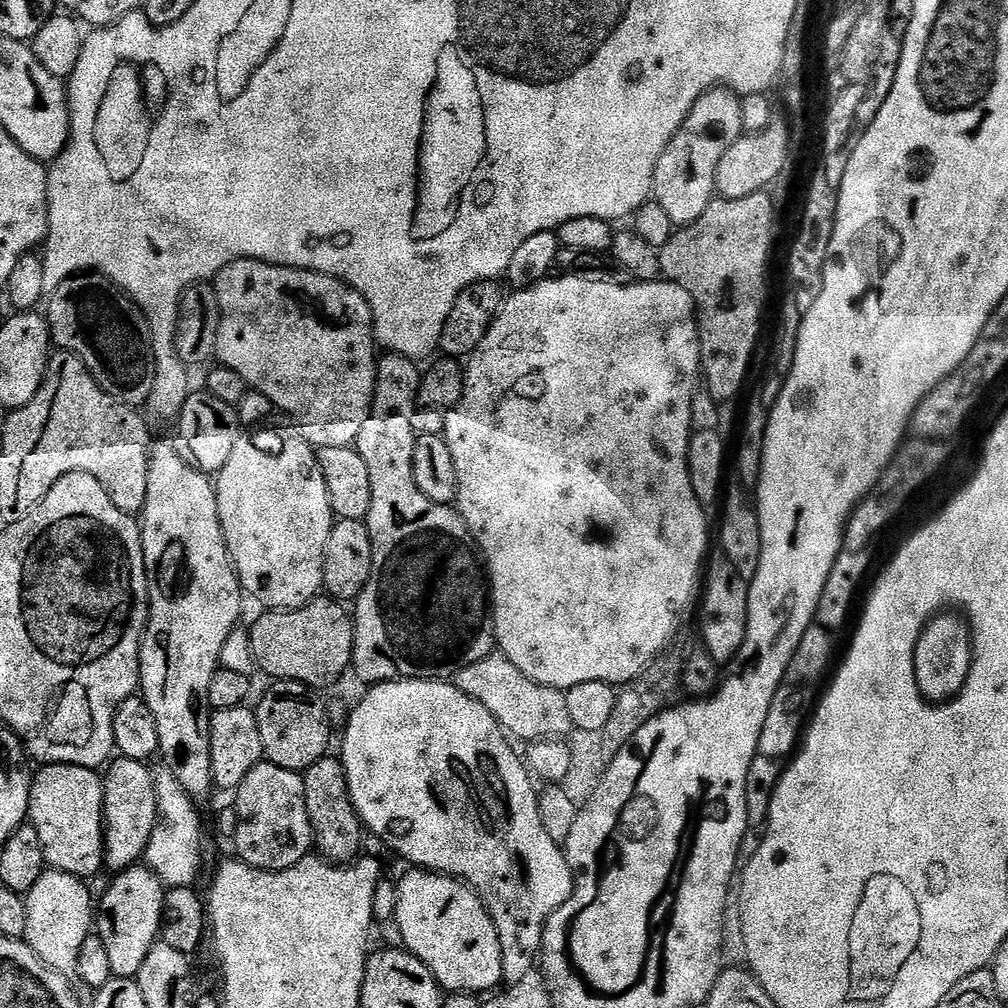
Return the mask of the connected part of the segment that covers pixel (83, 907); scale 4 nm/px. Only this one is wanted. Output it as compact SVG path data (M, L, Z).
M46 870L40 875L38 882L34 882L32 889L26 893L24 901L26 934L23 941L30 946L30 950L34 950L34 954L39 960L46 962L46 966L50 966L56 972L75 973L78 950L82 946L82 942L86 942L86 938L93 935L94 932L94 896L92 900L92 892L84 884L87 883L79 876Z

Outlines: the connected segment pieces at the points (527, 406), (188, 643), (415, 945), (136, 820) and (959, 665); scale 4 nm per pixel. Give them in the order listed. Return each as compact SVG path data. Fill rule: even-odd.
M556 274L529 288L513 291L505 299L486 338L467 357L464 393L455 408L445 415L448 417L442 429L458 474L455 507L467 522L490 577L492 625L499 651L526 678L561 690L582 682L621 686L656 660L679 630L680 615L691 606L692 599L693 604L697 599L702 569L709 555L706 508L694 494L688 469L688 447L693 433L692 398L698 388L696 380L698 384L702 376L696 303L683 286L663 278L628 284L592 278L588 274Z
M164 440L155 445L152 450L152 465L150 466L150 478L146 486L146 502L140 524L140 537L144 547L144 565L146 566L146 578L148 579L148 627L144 629L144 639L140 641L140 686L145 702L150 706L150 714L154 714L154 722L158 722L158 742L160 750L159 759L164 759L163 767L178 782L182 782L182 790L194 801L203 802L213 795L212 763L210 762L210 730L212 729L212 712L208 707L208 695L210 694L210 678L214 678L216 669L220 667L220 655L222 646L226 646L226 638L241 623L240 607L246 601L245 593L240 586L240 580L236 577L236 570L232 567L232 559L226 546L226 538L222 534L222 522L218 514L218 498L216 497L216 485L213 477L207 472L201 472L191 459L179 447L175 448L170 441Z
M408 870L396 884L397 908L394 925L400 931L403 947L434 974L441 989L445 993L470 992L473 994L488 994L492 987L501 983L502 946L498 942L496 923L484 909L480 897L467 884L450 876L426 872L423 870Z
M116 758L107 765L106 771L103 773L102 779L104 781L104 863L110 869L113 868L113 873L119 874L125 868L131 868L141 863L146 846L150 842L150 834L154 830L156 821L158 819L156 814L156 781L154 779L153 769L148 769L149 765L142 760L126 760L123 758Z
M945 610L933 616L922 630L914 650L914 674L918 678L918 690L932 704L947 704L949 700L963 692L966 686L966 678L970 678L971 669L972 625L956 610Z

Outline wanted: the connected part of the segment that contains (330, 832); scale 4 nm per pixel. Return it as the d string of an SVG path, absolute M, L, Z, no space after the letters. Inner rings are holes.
M325 758L314 762L302 773L304 793L306 794L306 810L310 814L310 826L314 848L324 859L333 864L346 864L361 855L360 832L362 825L352 805L352 799L346 786L346 774L339 759Z

